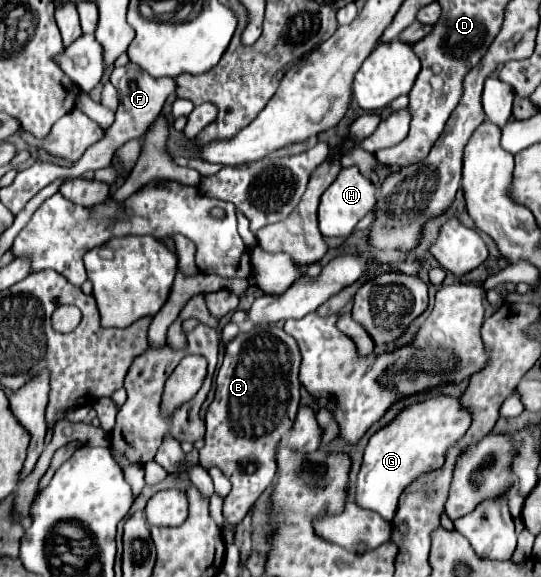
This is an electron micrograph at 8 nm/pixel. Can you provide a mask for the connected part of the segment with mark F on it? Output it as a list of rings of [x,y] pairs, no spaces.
[[[127,63],[125,67],[115,67],[113,73],[111,73],[111,83],[115,85],[115,89],[119,93],[119,109],[115,113],[115,123],[105,131],[103,139],[99,143],[95,143],[93,147],[89,147],[85,151],[85,155],[73,167],[67,167],[69,169],[67,179],[69,177],[83,177],[83,175],[89,175],[97,169],[109,167],[111,159],[113,159],[113,151],[117,151],[123,143],[127,143],[131,139],[143,137],[147,133],[149,125],[161,113],[165,99],[169,95],[173,95],[175,89],[177,89],[175,79],[165,79],[165,77],[155,79],[155,77],[151,77],[149,73],[145,73],[141,67],[137,67],[133,63]]]

